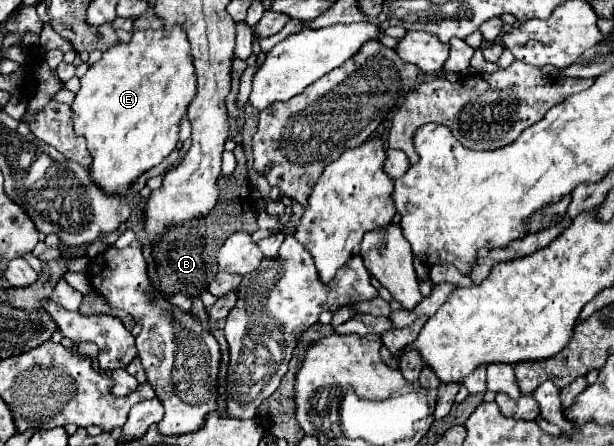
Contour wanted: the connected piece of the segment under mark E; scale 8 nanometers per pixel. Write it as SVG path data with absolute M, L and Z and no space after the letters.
M174 25L172 31L164 29L134 31L130 43L116 43L114 47L104 51L102 59L88 67L80 83L82 87L72 103L74 131L76 135L84 135L88 141L88 151L92 155L90 175L100 185L102 191L110 195L114 193L124 195L138 175L158 165L176 149L180 121L186 115L188 103L196 95L194 65L186 33L180 25Z

